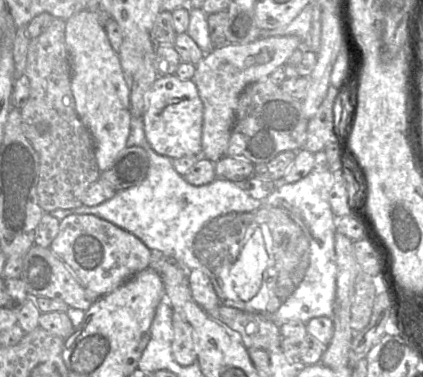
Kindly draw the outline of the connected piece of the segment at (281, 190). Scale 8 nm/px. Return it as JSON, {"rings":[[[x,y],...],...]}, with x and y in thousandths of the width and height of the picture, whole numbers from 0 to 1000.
{"rings":[[[310,310],[300,387],[336,390],[350,408],[350,459],[331,488],[274,509],[262,528],[234,544],[135,554],[118,568],[139,586],[173,568],[225,570],[312,618],[359,668],[381,668],[440,716],[466,714],[485,724],[530,812],[612,830],[657,859],[683,849],[726,857],[742,841],[787,841],[797,737],[797,578],[780,544],[787,493],[780,448],[740,448],[697,485],[655,483],[650,504],[634,523],[610,531],[593,523],[567,488],[527,472],[511,472],[475,493],[444,485],[414,451],[409,422],[369,406],[355,390],[336,310]]]}

